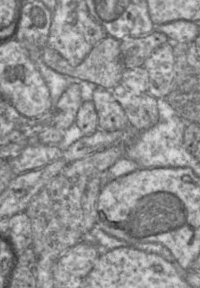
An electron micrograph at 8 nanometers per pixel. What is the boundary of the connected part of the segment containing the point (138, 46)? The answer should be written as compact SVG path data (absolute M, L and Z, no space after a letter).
M158 31L137 38L124 38L120 41L121 60L124 67L133 69L142 67L145 60L163 44L169 42L168 37Z

